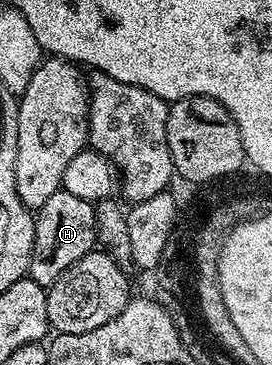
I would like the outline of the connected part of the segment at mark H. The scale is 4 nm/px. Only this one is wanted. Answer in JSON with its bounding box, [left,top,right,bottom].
[29,190,97,288]

